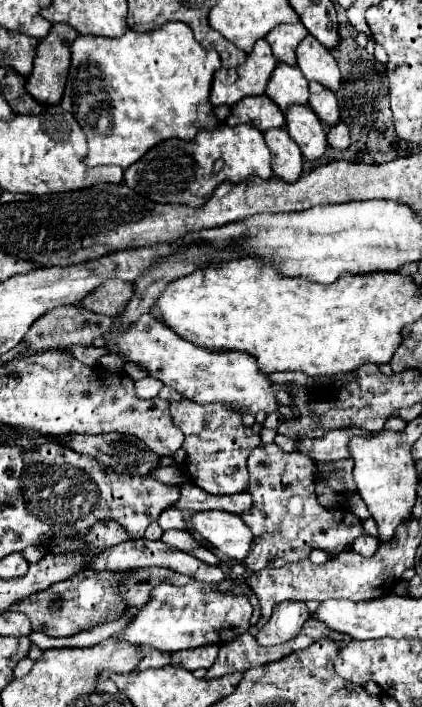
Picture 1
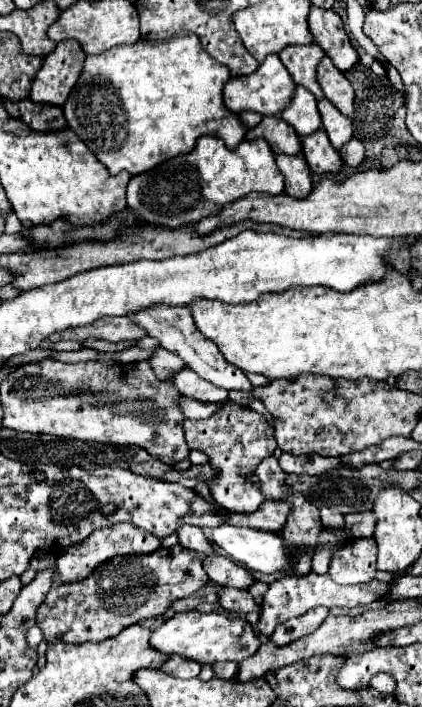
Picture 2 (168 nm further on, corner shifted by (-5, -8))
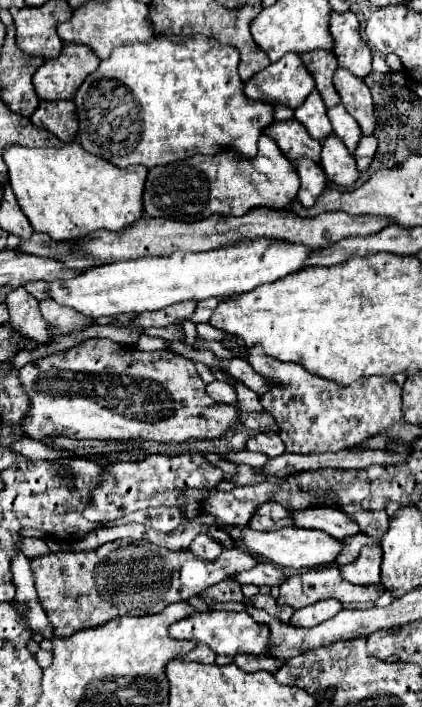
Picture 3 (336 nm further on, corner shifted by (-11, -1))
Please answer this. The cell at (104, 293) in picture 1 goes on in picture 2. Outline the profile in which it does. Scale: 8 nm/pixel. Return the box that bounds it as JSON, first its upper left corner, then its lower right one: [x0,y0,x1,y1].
[130,305,252,391]

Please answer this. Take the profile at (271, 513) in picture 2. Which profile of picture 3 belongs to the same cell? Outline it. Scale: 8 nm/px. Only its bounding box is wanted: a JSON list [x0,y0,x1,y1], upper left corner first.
[288,504,360,538]

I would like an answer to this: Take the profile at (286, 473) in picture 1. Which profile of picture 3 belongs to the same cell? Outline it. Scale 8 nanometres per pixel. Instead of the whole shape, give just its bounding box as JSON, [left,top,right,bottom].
[340,544,382,584]

